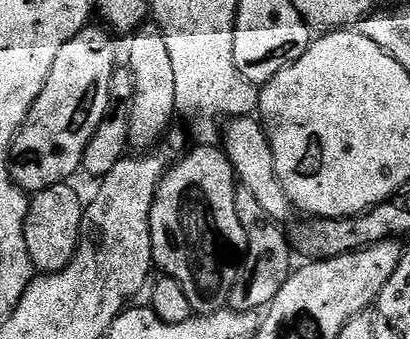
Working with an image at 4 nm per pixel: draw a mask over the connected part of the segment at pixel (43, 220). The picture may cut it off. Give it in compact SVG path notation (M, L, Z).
M69 183L53 185L36 194L29 203L25 242L34 270L42 274L58 273L60 269L66 269L69 260L73 258L73 252L77 250L77 242L81 240L83 200L71 186Z

